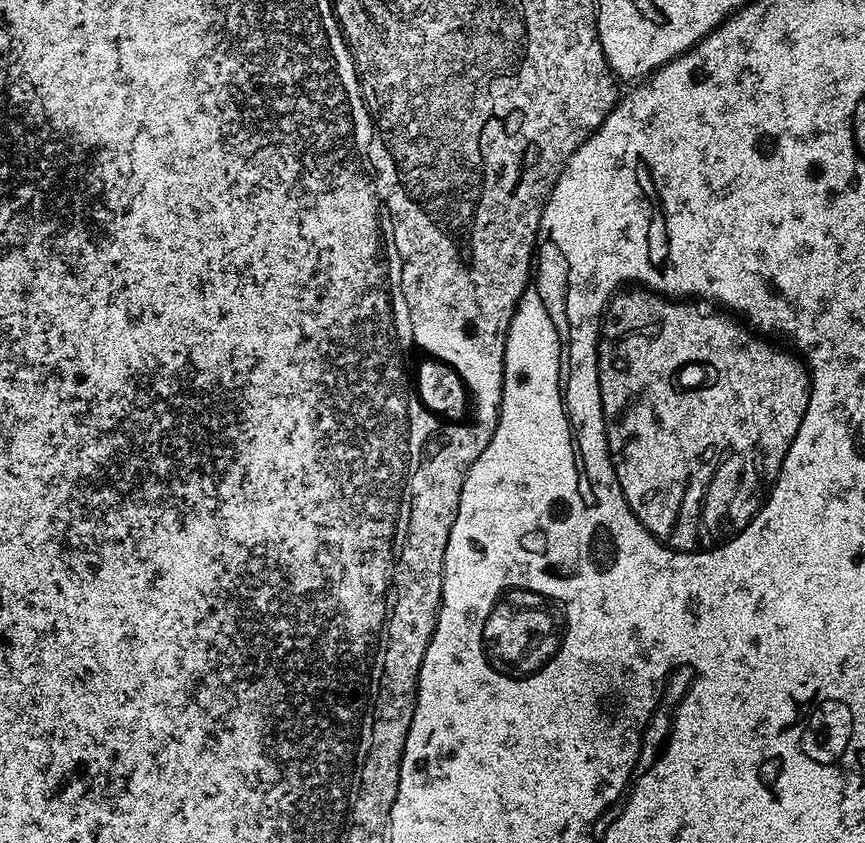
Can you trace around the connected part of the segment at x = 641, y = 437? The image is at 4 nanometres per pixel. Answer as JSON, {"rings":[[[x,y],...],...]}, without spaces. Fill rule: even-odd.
{"rings":[[[632,286],[632,287],[629,287],[629,288],[628,288],[628,289],[627,289],[627,290],[620,290],[620,291],[617,291],[617,293],[616,293],[616,295],[615,295],[615,296],[613,296],[613,297],[612,297],[612,299],[611,299],[611,300],[609,300],[609,301],[608,301],[608,307],[607,307],[607,309],[606,309],[606,311],[605,311],[605,313],[604,313],[604,315],[603,315],[603,317],[602,317],[602,323],[601,323],[601,325],[600,325],[600,335],[599,335],[599,337],[598,337],[598,343],[597,343],[597,345],[596,345],[596,355],[597,355],[597,357],[598,357],[598,367],[599,367],[599,369],[600,369],[600,401],[601,401],[601,402],[602,402],[602,410],[603,410],[603,411],[604,411],[604,433],[606,433],[606,435],[607,435],[607,436],[608,436],[608,453],[610,453],[610,455],[611,455],[611,456],[612,456],[612,464],[613,464],[613,465],[614,465],[614,467],[615,467],[615,468],[616,468],[616,477],[617,477],[617,478],[618,478],[618,482],[619,482],[619,483],[620,483],[620,485],[621,485],[621,486],[622,486],[622,494],[623,494],[623,495],[624,495],[624,497],[625,497],[625,498],[626,498],[626,502],[627,502],[627,503],[628,503],[628,505],[629,505],[629,506],[630,506],[630,510],[631,510],[631,511],[632,511],[632,513],[633,513],[633,514],[635,514],[635,516],[636,516],[636,517],[637,517],[637,518],[638,518],[638,522],[642,522],[642,526],[643,526],[643,527],[644,527],[644,528],[645,528],[645,529],[646,529],[646,531],[647,531],[647,532],[648,532],[648,533],[649,533],[649,534],[651,534],[651,536],[654,536],[654,537],[656,537],[656,539],[657,539],[657,540],[659,540],[659,541],[661,541],[661,542],[667,542],[667,543],[668,543],[668,544],[669,544],[669,545],[671,545],[671,547],[673,547],[673,548],[675,548],[675,549],[677,549],[677,550],[680,550],[680,549],[683,549],[683,548],[684,548],[684,547],[685,547],[685,546],[692,546],[692,545],[695,545],[695,544],[692,544],[692,543],[694,543],[694,542],[695,542],[695,540],[696,540],[696,536],[697,536],[697,538],[698,538],[698,539],[700,539],[700,540],[716,540],[716,541],[712,541],[712,542],[720,542],[720,541],[723,541],[723,540],[724,540],[724,539],[725,539],[725,538],[731,538],[731,537],[733,537],[733,536],[735,536],[735,535],[736,535],[736,533],[738,533],[738,532],[740,532],[740,531],[741,531],[741,530],[742,530],[742,529],[743,529],[743,528],[744,528],[744,527],[746,527],[746,525],[748,525],[748,523],[750,523],[750,521],[751,521],[751,520],[753,520],[753,519],[754,519],[754,518],[755,518],[755,516],[756,516],[756,513],[757,513],[757,512],[759,512],[759,511],[760,511],[760,507],[761,507],[761,506],[762,506],[762,505],[763,505],[763,504],[764,504],[764,501],[765,501],[765,499],[766,499],[766,497],[767,497],[767,495],[768,495],[768,493],[769,493],[769,491],[770,491],[770,489],[771,489],[771,487],[772,487],[772,485],[773,485],[773,484],[775,484],[775,482],[776,482],[776,475],[777,475],[777,474],[779,474],[779,472],[780,472],[780,467],[781,467],[781,466],[782,466],[782,462],[783,462],[783,461],[784,461],[784,459],[785,459],[785,458],[786,458],[786,454],[787,454],[787,453],[788,453],[788,451],[789,451],[789,450],[790,450],[790,442],[794,442],[794,434],[798,434],[798,426],[802,426],[802,418],[803,418],[803,417],[804,417],[804,415],[805,415],[805,414],[806,414],[806,406],[807,406],[807,405],[808,405],[808,399],[809,399],[809,398],[810,398],[810,377],[809,377],[809,374],[808,374],[808,370],[807,370],[807,367],[806,367],[806,365],[805,365],[805,363],[804,363],[804,361],[803,361],[803,359],[801,359],[801,357],[800,357],[800,356],[799,356],[799,355],[796,355],[796,354],[793,354],[793,353],[792,353],[792,352],[791,352],[791,351],[788,351],[788,352],[789,352],[789,353],[788,353],[788,352],[783,352],[783,350],[782,350],[782,349],[780,349],[780,348],[775,348],[775,346],[774,346],[774,345],[772,345],[772,344],[767,344],[767,342],[766,342],[766,341],[764,341],[764,340],[767,340],[767,339],[764,339],[764,338],[761,338],[761,337],[760,337],[760,336],[759,336],[759,335],[756,335],[756,334],[753,334],[753,333],[752,333],[752,332],[751,332],[751,331],[749,331],[749,329],[748,329],[748,328],[747,328],[747,327],[745,327],[745,325],[744,325],[744,324],[743,324],[743,323],[741,323],[741,321],[740,321],[740,320],[739,320],[739,319],[736,319],[736,318],[733,318],[733,317],[732,317],[732,316],[731,316],[731,315],[729,315],[729,313],[728,313],[728,312],[727,312],[727,311],[724,311],[724,310],[717,310],[717,309],[716,309],[716,308],[715,308],[715,307],[712,307],[712,306],[709,306],[709,305],[708,305],[708,304],[707,304],[707,303],[704,303],[704,302],[677,302],[677,301],[676,301],[676,300],[675,300],[675,299],[672,299],[672,298],[669,298],[669,297],[667,297],[667,296],[661,296],[661,295],[659,295],[659,294],[657,294],[657,293],[654,293],[654,292],[650,292],[650,291],[648,291],[648,289],[647,289],[647,288],[645,288],[645,287],[643,287],[643,286]],[[689,366],[703,366],[703,367],[704,367],[704,368],[705,368],[705,369],[708,369],[708,370],[710,370],[710,372],[711,372],[711,368],[712,368],[712,372],[713,372],[713,374],[714,374],[714,375],[716,375],[716,377],[714,377],[714,378],[713,378],[713,380],[712,380],[712,384],[708,384],[708,383],[705,383],[705,384],[704,384],[704,385],[703,385],[703,386],[692,386],[692,387],[696,387],[696,388],[692,388],[692,389],[690,389],[690,390],[689,390],[689,392],[679,392],[679,390],[678,390],[678,389],[676,389],[676,384],[675,384],[675,382],[674,382],[674,381],[672,381],[672,379],[674,379],[674,378],[675,378],[675,376],[676,376],[676,371],[678,371],[678,370],[679,370],[679,368],[684,368],[684,367],[686,367],[686,368],[685,368],[685,369],[687,369],[687,368],[688,368],[688,367],[689,367]],[[696,519],[700,519],[700,521],[698,521],[698,522],[697,522],[697,524],[696,524],[696,536],[695,536],[695,534],[694,534],[694,533],[692,533],[692,532],[683,532],[683,530],[682,530],[682,529],[680,529],[680,528],[676,528],[676,523],[678,523],[678,522],[679,522],[679,520],[696,520]]]}

